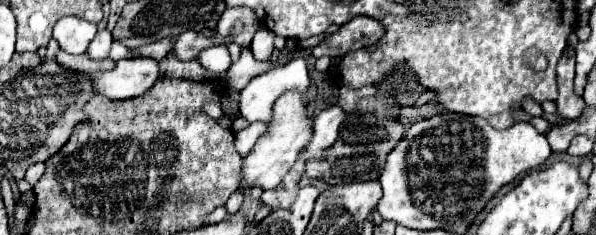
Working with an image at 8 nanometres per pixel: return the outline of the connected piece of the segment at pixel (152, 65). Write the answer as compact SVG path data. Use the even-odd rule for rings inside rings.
M131 58L131 60L119 60L115 62L115 68L109 72L99 72L97 78L93 78L93 88L95 92L111 98L111 100L127 100L145 94L155 82L159 80L159 68L157 62L151 58Z

